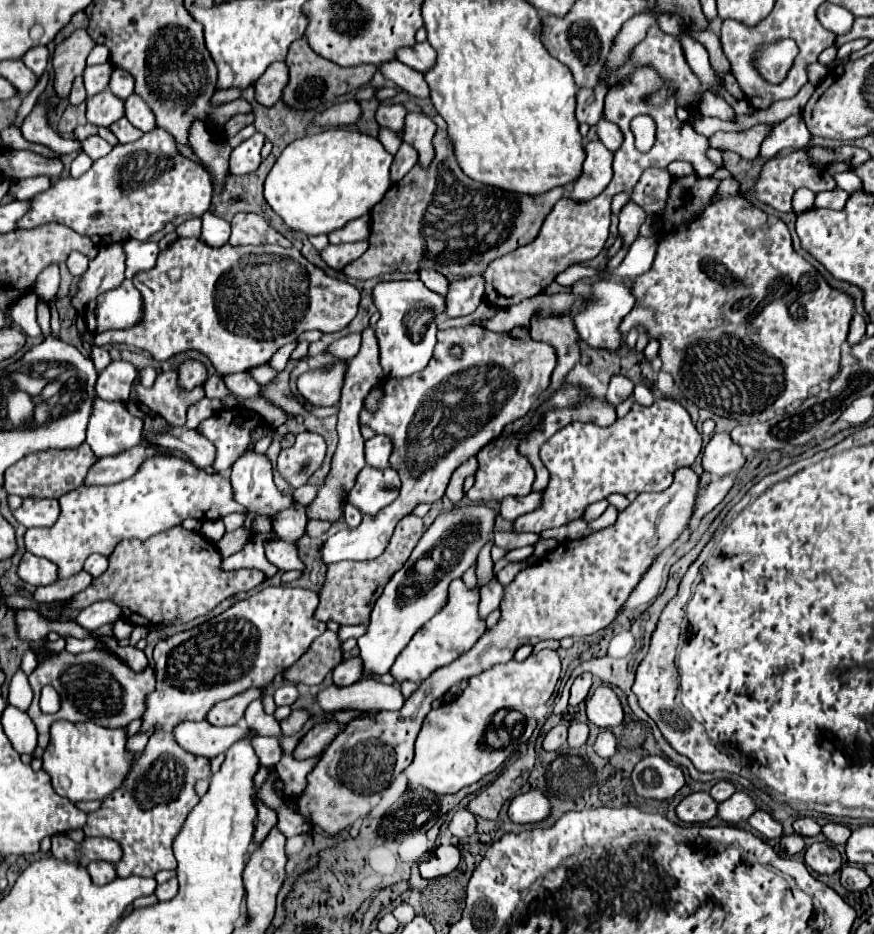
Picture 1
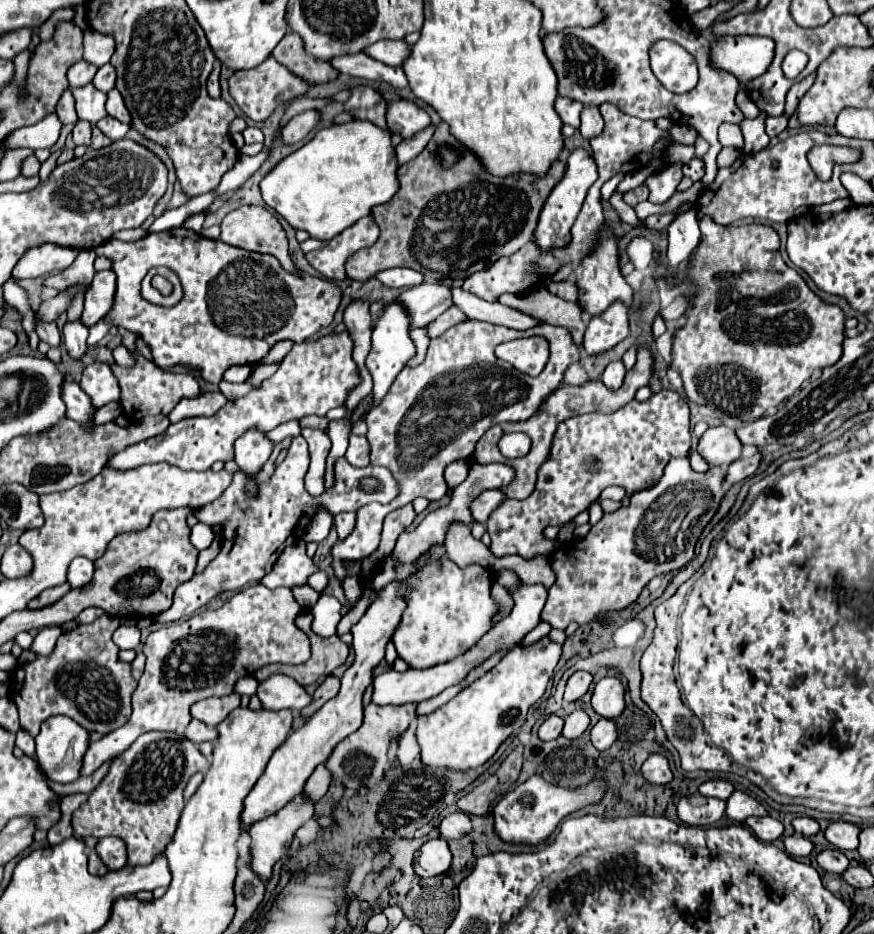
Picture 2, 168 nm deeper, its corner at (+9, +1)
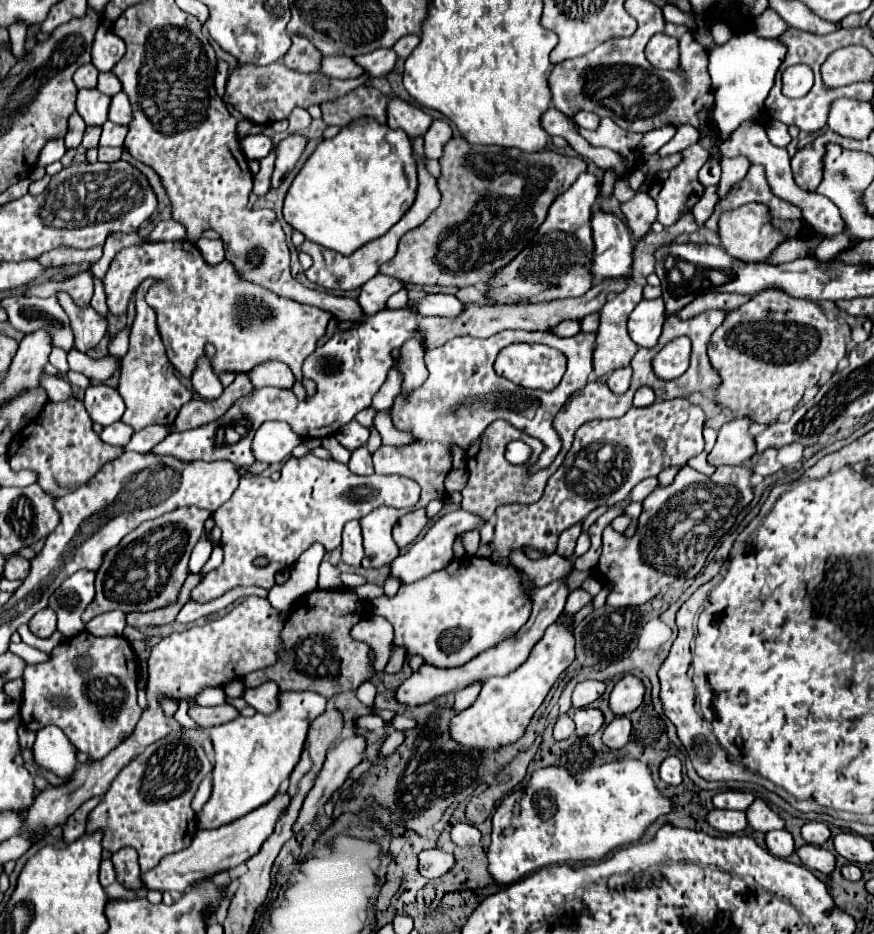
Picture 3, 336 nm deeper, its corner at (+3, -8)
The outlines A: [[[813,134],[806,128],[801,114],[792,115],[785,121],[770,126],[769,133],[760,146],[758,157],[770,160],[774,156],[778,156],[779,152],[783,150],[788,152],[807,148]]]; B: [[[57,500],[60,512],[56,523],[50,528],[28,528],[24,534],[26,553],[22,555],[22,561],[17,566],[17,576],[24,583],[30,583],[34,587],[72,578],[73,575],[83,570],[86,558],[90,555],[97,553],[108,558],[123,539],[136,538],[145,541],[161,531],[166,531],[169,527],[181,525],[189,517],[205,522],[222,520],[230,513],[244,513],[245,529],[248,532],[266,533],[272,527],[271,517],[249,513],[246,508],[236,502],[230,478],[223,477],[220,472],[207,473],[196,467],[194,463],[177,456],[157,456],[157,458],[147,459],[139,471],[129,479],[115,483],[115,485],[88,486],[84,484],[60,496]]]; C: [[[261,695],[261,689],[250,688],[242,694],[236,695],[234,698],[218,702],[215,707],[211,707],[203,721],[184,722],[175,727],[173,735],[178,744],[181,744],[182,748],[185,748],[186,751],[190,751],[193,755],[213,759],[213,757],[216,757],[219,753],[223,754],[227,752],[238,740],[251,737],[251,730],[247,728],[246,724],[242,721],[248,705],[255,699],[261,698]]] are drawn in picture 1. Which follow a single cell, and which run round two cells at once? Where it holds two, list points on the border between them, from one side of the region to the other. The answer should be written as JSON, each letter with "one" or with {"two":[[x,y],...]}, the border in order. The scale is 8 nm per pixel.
{"A":"one","B":{"two":[[26,552],[43,556],[50,560],[57,567],[58,579]]},"C":{"two":[[205,719],[218,726],[242,722]]}}

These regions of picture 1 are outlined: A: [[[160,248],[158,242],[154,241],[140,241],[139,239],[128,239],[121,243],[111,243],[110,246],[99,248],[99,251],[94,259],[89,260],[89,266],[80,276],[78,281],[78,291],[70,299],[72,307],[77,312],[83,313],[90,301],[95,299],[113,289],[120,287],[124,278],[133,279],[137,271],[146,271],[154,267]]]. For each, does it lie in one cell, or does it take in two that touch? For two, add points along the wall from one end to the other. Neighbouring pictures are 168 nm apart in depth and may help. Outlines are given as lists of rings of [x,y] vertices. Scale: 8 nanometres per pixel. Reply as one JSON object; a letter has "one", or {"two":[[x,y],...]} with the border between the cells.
{"A":{"two":[[123,242],[122,252],[125,255],[125,277]]}}

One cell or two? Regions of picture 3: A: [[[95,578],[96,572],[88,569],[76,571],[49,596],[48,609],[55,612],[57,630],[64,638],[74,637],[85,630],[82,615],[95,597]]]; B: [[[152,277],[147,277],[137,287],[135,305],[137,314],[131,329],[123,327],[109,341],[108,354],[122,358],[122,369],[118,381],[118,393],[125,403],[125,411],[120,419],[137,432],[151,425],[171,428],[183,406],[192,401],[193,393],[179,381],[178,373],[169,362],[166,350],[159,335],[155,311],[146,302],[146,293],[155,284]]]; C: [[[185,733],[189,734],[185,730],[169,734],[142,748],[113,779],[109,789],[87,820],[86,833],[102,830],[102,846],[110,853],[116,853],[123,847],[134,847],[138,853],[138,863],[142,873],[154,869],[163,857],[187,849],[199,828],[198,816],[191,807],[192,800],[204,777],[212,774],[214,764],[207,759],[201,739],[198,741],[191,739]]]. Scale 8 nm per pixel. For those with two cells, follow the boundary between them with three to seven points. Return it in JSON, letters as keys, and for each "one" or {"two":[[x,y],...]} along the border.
{"A":"one","B":{"two":[[130,329],[127,338],[128,347],[123,358]]},"C":"one"}

